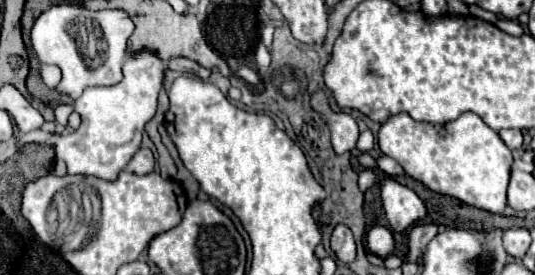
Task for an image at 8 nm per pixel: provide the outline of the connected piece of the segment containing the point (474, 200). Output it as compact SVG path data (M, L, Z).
M399 113L381 125L377 139L387 157L393 157L407 175L431 191L451 195L491 213L503 213L513 155L499 133L485 125L479 115L463 113L449 123L417 123L407 113Z

